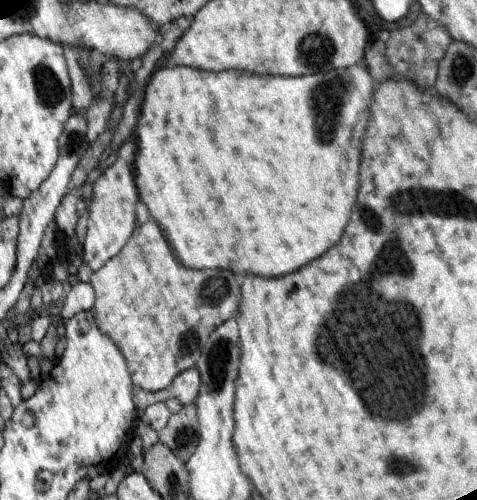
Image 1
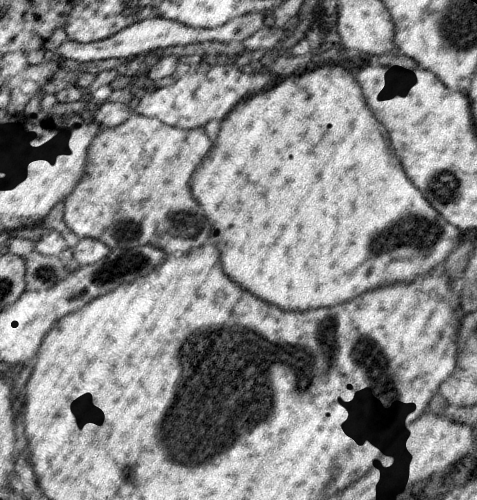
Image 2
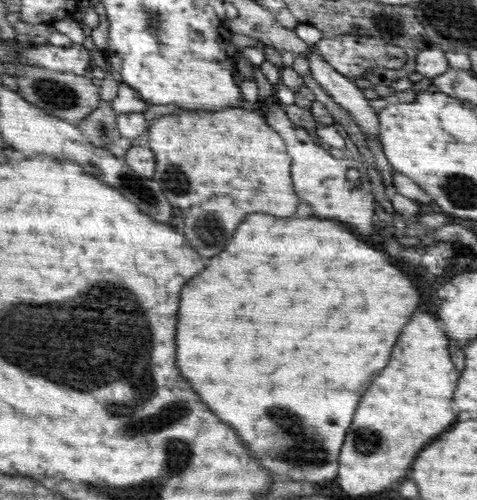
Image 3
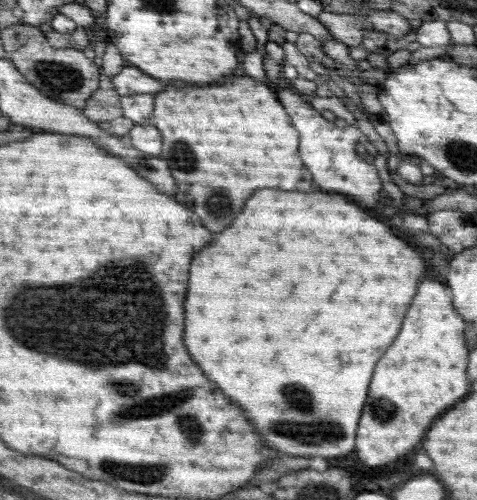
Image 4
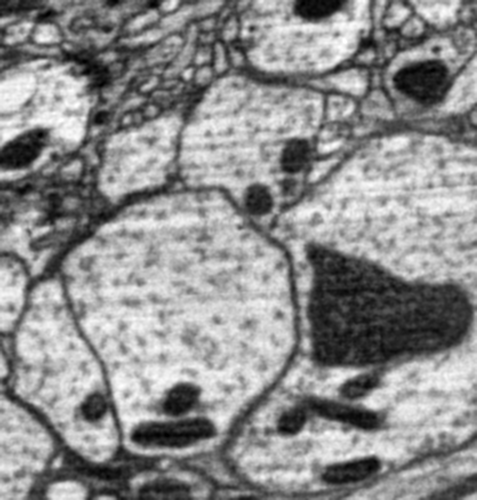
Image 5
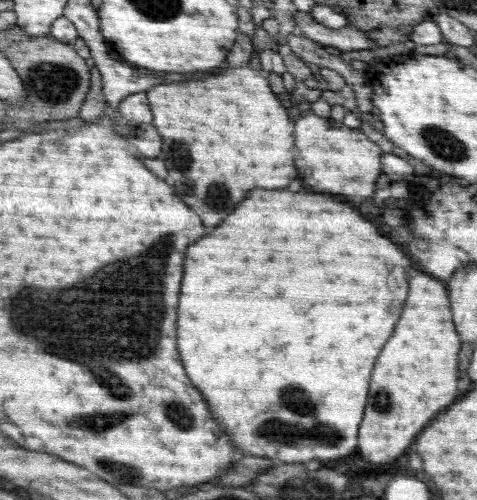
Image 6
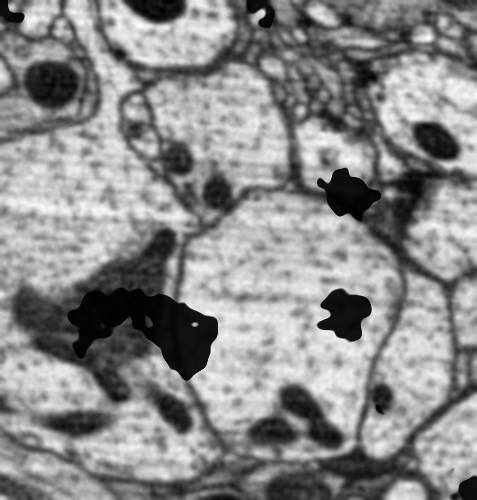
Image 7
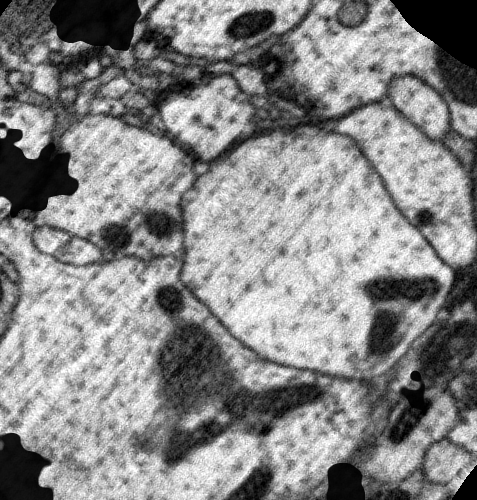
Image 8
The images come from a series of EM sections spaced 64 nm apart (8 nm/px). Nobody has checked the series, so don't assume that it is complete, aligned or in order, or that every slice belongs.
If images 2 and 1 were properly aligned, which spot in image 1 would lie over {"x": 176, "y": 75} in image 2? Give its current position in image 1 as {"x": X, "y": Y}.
{"x": 80, "y": 222}

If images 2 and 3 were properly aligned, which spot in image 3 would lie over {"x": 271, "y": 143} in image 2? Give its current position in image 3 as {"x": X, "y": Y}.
{"x": 322, "y": 270}

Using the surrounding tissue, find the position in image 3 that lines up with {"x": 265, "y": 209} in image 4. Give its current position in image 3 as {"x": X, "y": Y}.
{"x": 255, "y": 234}

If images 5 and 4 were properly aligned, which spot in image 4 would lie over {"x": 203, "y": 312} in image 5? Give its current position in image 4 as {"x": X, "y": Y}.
{"x": 273, "y": 312}

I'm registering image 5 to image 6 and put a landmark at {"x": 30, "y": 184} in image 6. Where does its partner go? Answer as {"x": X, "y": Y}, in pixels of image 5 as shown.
{"x": 446, "y": 184}

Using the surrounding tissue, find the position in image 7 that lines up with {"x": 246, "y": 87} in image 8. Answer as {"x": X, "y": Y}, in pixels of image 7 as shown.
{"x": 376, "y": 172}

